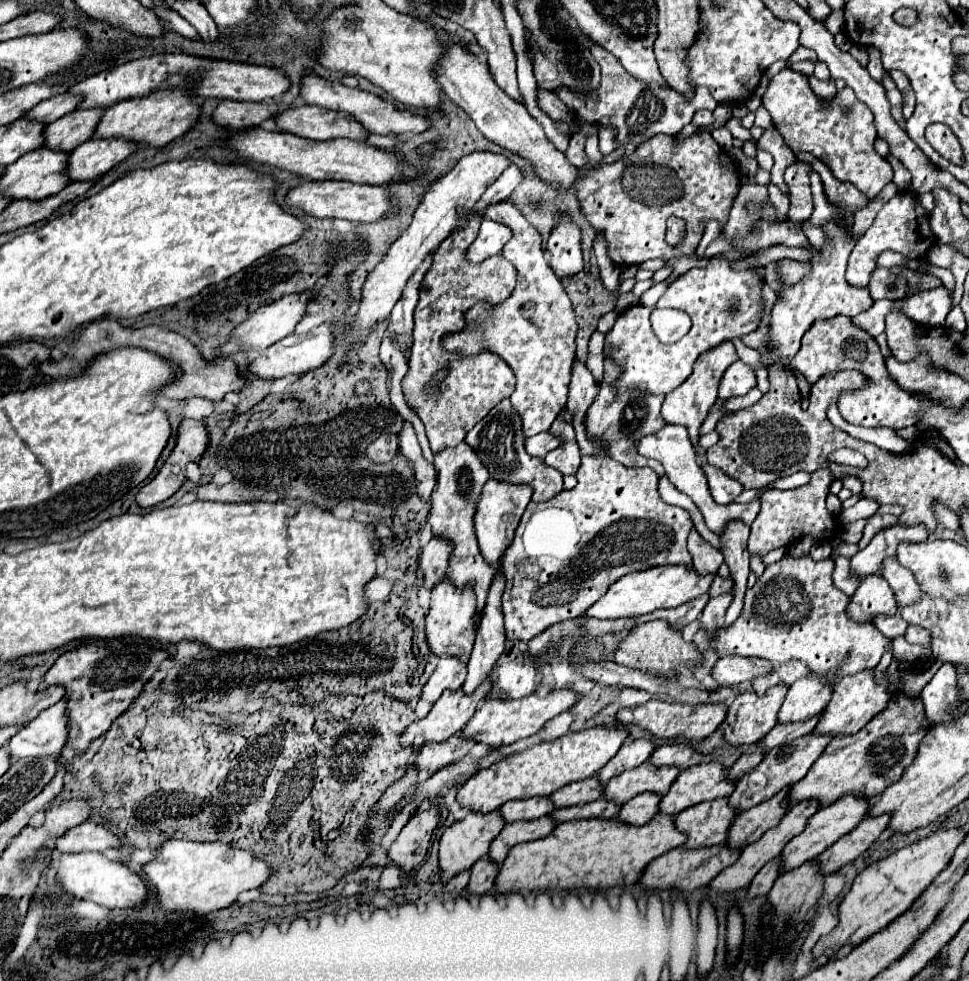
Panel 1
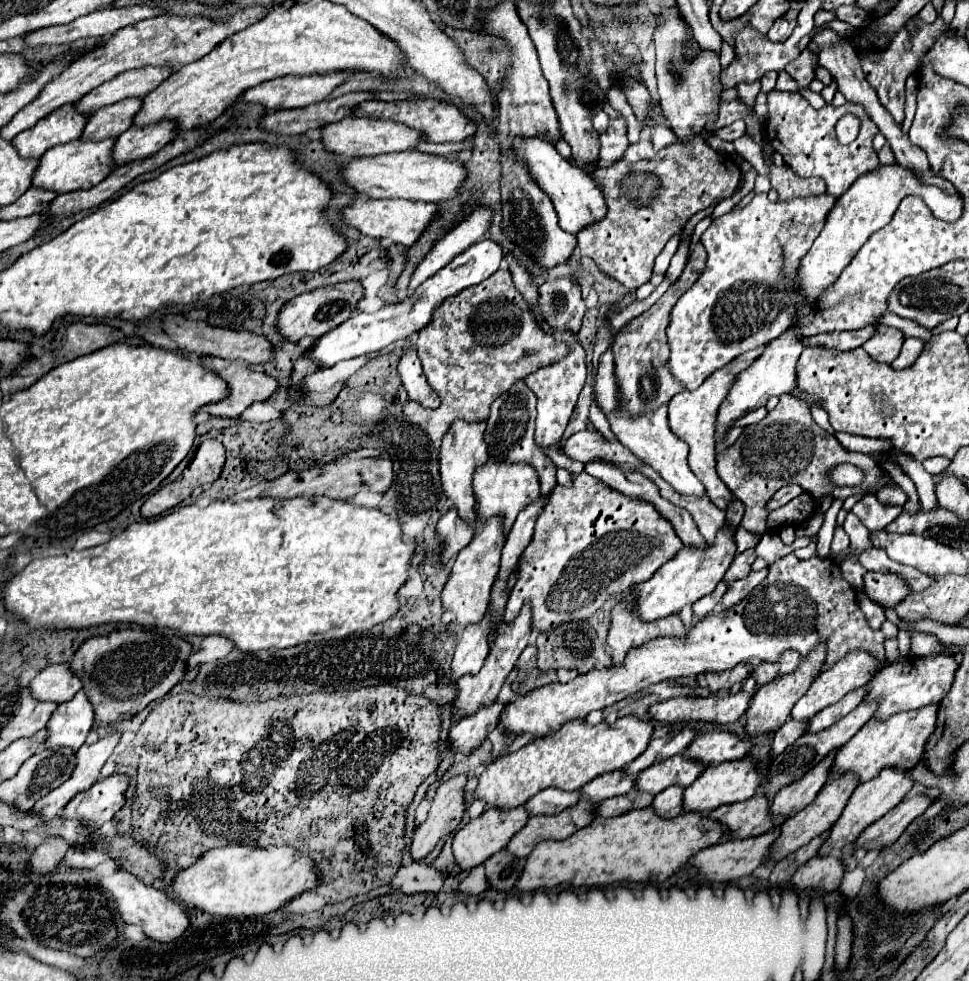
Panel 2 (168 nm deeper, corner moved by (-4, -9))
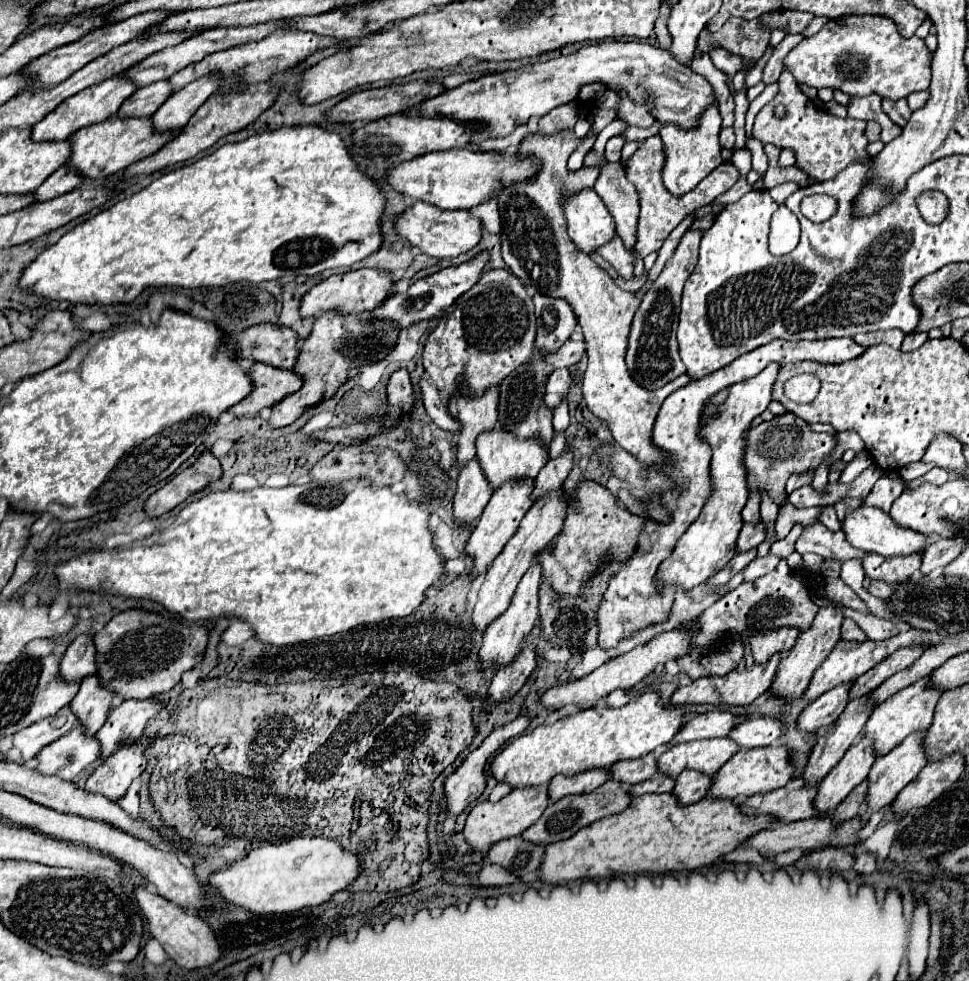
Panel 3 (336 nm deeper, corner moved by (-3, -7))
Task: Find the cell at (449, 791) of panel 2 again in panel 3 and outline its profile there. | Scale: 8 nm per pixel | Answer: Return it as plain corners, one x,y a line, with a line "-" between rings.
517,716
513,722
495,728
495,730
483,740
483,744
481,744
479,748
475,748
451,776
447,776
447,780
445,780
447,812
451,812
451,814
461,814
469,804
473,804
473,802
483,794
483,790
485,790
485,786
487,786
487,774
485,774
485,764
487,764
487,760
489,760
489,758
493,756
493,752
497,752
509,738
519,736
519,734
529,726
529,722
531,722
529,716

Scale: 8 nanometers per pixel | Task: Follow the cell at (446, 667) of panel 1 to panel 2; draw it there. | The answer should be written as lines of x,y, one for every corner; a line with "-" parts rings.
488,616
478,626
468,626
458,638
452,660
452,682
464,674
478,674
488,656

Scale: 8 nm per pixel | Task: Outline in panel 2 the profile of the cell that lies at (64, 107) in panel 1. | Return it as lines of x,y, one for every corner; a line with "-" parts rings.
146,66
140,70
128,70
118,74
116,78
104,82
102,86
88,92
84,98
80,98
74,106
82,114
92,114
94,110
120,102
124,98
136,96
142,98
142,94
148,94
148,90
154,90
162,80
166,80
174,70
172,68
154,68

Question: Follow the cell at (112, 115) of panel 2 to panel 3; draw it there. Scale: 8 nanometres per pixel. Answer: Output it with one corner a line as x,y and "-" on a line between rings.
159,80
149,86
139,88
133,96
129,96
123,106
119,108
117,116
125,118
143,118
143,116
153,116
153,112
159,110
159,106
173,94
173,86
169,80

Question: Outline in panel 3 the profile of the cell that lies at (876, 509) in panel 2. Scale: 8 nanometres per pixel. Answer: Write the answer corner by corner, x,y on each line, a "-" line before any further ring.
883,474
877,484
873,486
871,494
863,500
863,504
871,504
877,508
883,508
885,512
889,512
891,504
895,502
895,498
903,492
903,480
899,478
891,478
889,474

